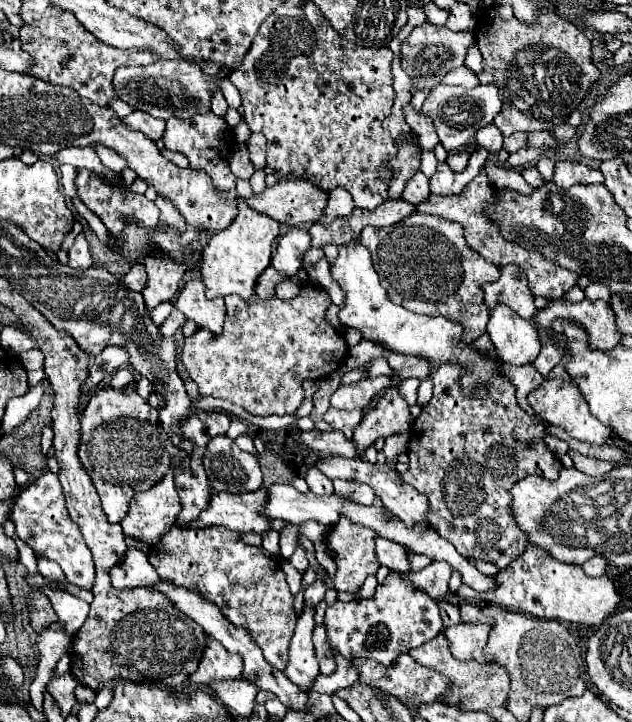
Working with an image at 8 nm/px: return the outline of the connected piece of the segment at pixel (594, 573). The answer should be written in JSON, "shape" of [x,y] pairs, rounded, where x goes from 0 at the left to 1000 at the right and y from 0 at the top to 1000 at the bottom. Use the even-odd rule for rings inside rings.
{"shape":[[[943,769],[943,771],[930,774],[930,777],[921,783],[921,788],[924,788],[924,794],[927,794],[930,799],[946,799],[946,796],[956,796],[959,777],[956,777],[949,769]]]}

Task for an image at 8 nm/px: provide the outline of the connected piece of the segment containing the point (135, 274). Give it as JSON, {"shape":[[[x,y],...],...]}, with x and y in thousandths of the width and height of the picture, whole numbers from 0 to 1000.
{"shape":[[[212,364],[206,370],[206,375],[196,381],[196,395],[209,403],[225,403],[231,395],[231,381],[228,381],[228,367],[225,364]]]}

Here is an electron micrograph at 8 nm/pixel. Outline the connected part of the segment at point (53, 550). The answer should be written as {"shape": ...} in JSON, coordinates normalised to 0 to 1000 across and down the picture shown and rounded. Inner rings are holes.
{"shape":[[[82,652],[66,655],[51,672],[44,672],[25,688],[13,716],[25,727],[25,738],[32,741],[32,747],[41,755],[47,755],[60,771],[73,771],[79,777],[89,777],[98,785],[98,791],[111,807],[133,813],[133,816],[142,816],[149,810],[146,766],[136,758],[123,730],[108,716],[92,658],[85,658]]]}

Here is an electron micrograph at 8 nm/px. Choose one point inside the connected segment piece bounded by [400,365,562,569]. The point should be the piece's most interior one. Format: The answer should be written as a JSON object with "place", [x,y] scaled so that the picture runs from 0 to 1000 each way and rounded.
{"place":[736,629]}

